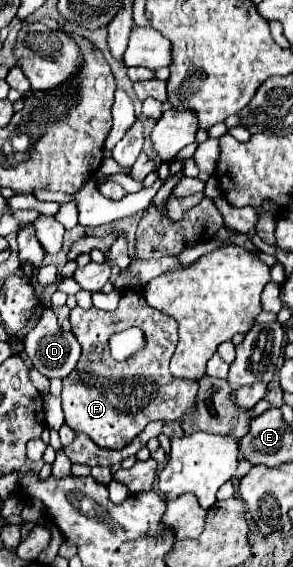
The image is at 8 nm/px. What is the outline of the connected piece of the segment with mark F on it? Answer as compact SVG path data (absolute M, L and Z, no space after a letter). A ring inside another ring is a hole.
M127 288L121 294L119 306L113 312L75 306L71 310L71 326L83 354L75 370L63 378L63 412L65 424L75 432L87 434L101 448L127 446L151 420L177 422L197 410L195 380L175 378L169 372L169 358L177 344L177 324L167 314L153 310L143 296L141 288ZM137 326L145 332L147 348L127 362L113 360L109 352L109 336L117 330Z

